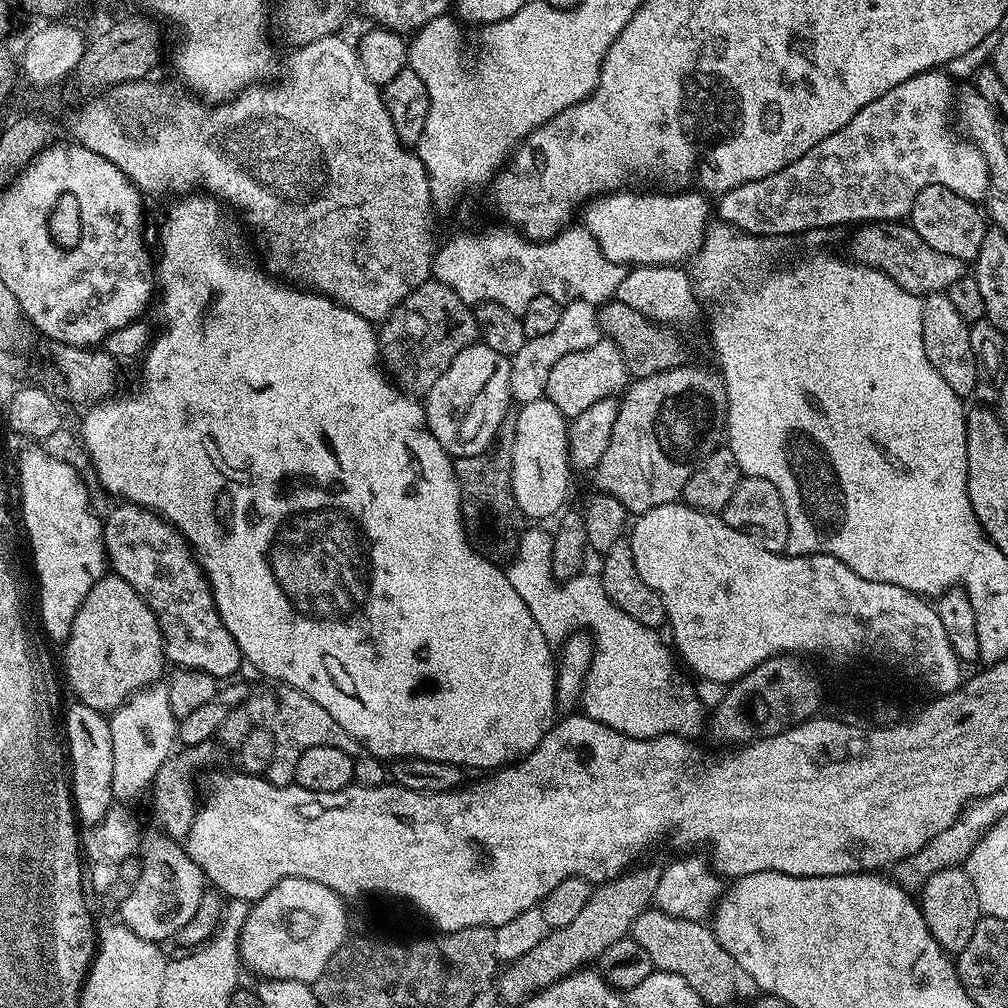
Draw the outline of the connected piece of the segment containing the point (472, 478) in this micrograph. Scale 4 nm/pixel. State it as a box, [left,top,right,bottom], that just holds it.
[455,414,526,562]

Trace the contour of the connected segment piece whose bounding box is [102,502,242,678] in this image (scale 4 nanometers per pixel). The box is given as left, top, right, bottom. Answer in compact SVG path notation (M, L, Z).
M127 502L117 503L116 508L111 510L108 516L103 517L102 523L107 563L115 575L121 576L126 582L130 582L130 586L134 586L134 590L155 614L164 639L167 663L178 668L197 668L217 678L235 677L235 672L239 670L240 664L242 665L238 642L234 642L230 630L226 630L216 609L208 577L205 576L199 560L194 555L192 545L185 540L184 535L156 512Z

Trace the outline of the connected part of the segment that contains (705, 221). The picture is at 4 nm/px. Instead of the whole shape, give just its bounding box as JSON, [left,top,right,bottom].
[584,190,710,264]

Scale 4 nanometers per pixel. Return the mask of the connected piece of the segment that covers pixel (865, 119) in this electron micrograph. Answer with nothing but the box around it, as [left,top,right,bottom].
[719,70,988,238]

